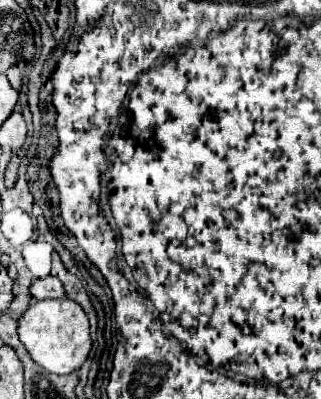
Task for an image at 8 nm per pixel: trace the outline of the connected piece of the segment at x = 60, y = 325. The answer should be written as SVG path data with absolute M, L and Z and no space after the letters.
M67 297L31 303L29 309L19 317L17 333L19 333L19 341L25 345L31 359L49 373L57 373L57 375L77 371L91 351L89 319L81 309L81 305Z

